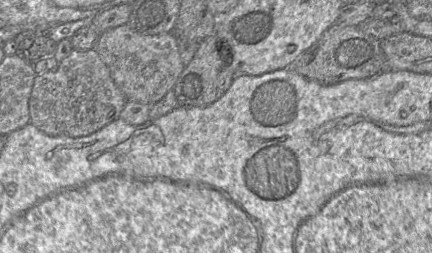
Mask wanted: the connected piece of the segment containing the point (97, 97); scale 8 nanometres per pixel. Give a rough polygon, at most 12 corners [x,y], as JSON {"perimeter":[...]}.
{"perimeter":[[98,52],[36,74],[30,123],[87,136],[126,103]]}

